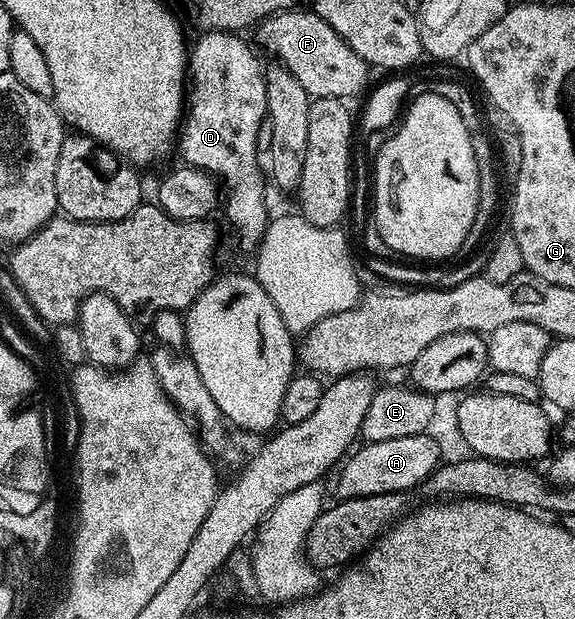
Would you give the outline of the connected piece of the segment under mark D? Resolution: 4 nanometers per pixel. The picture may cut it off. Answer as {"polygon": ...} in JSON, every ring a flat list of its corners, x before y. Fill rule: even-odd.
{"polygon":[[208,30,200,33,195,46,189,50,189,89,185,94,185,113,181,119,181,129,177,134,179,154,188,166,196,166,205,170,221,183,225,197,221,202,221,210,227,213,231,221,231,230,243,250,254,251,262,240,269,221,267,214,267,198,263,195,265,179,259,168,257,143,261,134,255,130,247,130,247,126,255,126,264,121,265,103,263,90,255,87,247,79,247,46,239,39,240,35,226,30]]}

